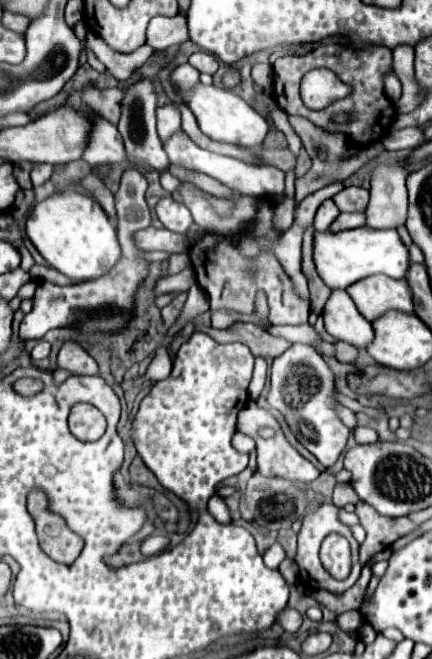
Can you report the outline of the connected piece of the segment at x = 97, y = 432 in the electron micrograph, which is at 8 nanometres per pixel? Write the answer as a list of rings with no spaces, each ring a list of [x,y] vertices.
[[[79,403],[71,409],[69,429],[81,441],[95,441],[105,433],[105,417],[93,405]]]

